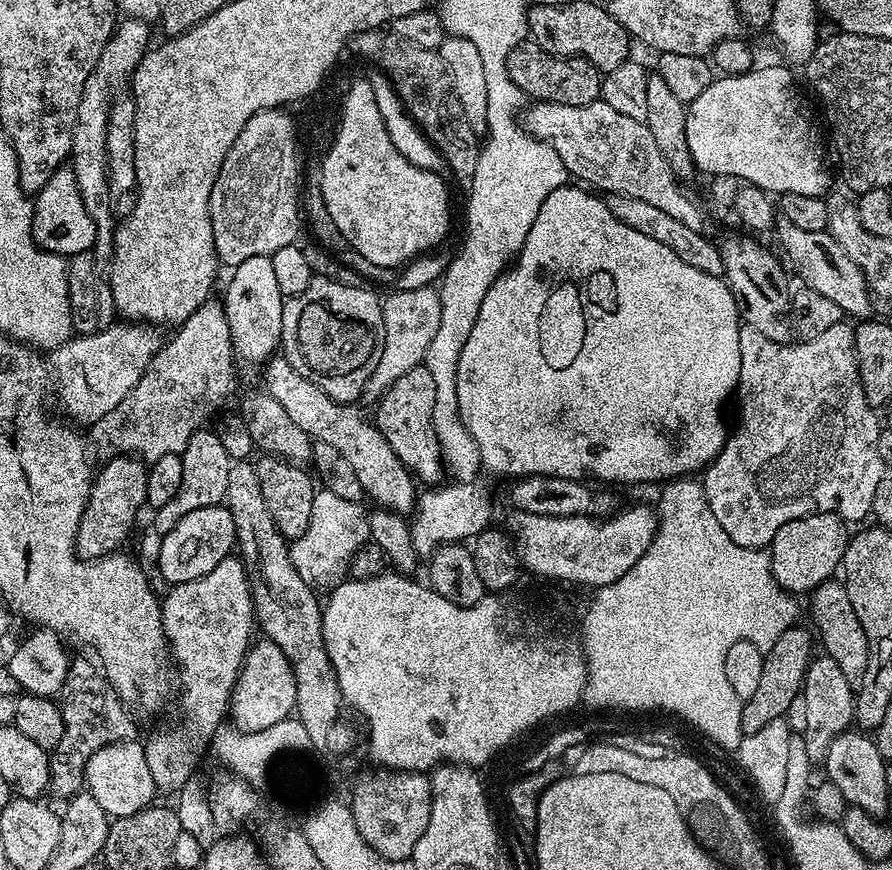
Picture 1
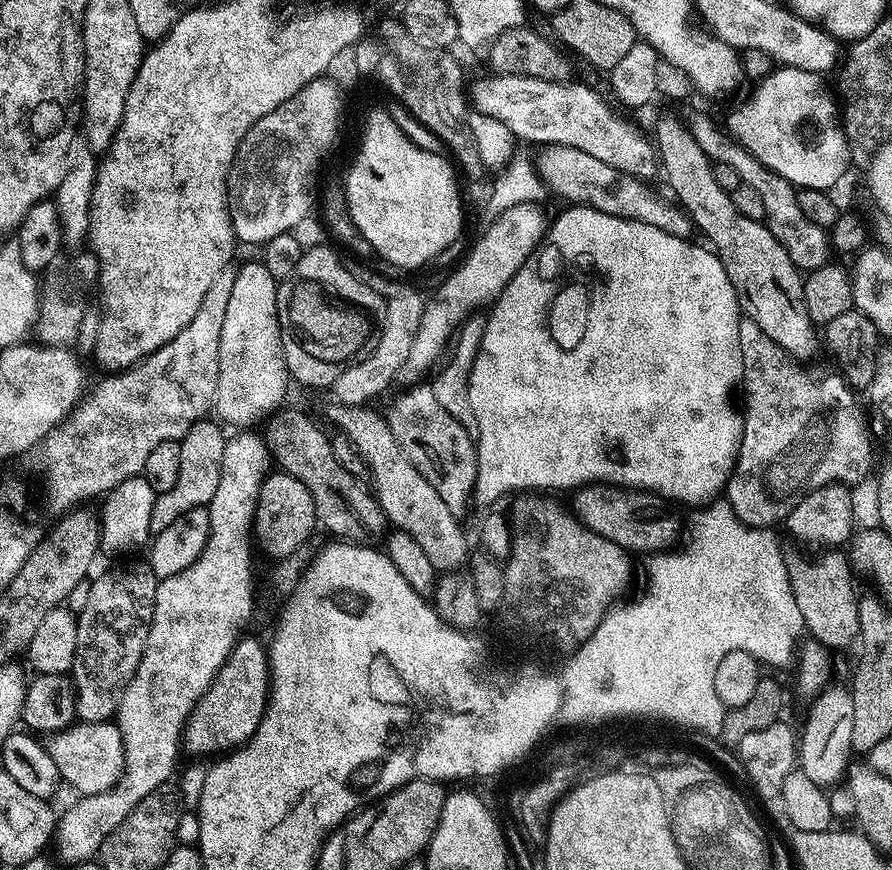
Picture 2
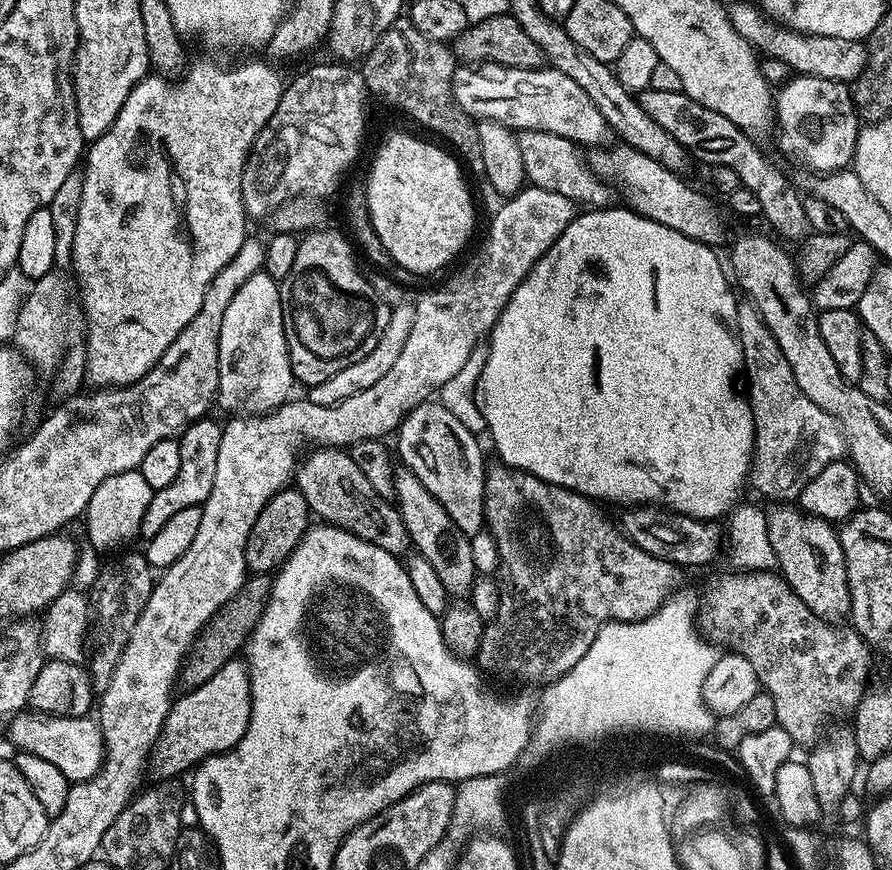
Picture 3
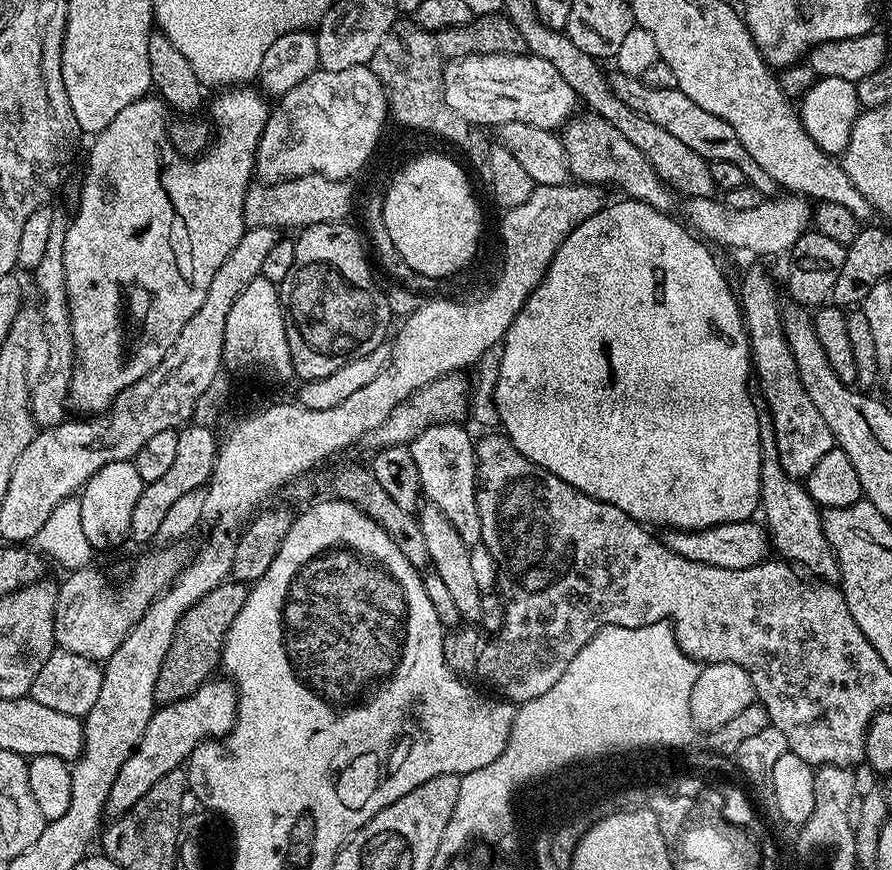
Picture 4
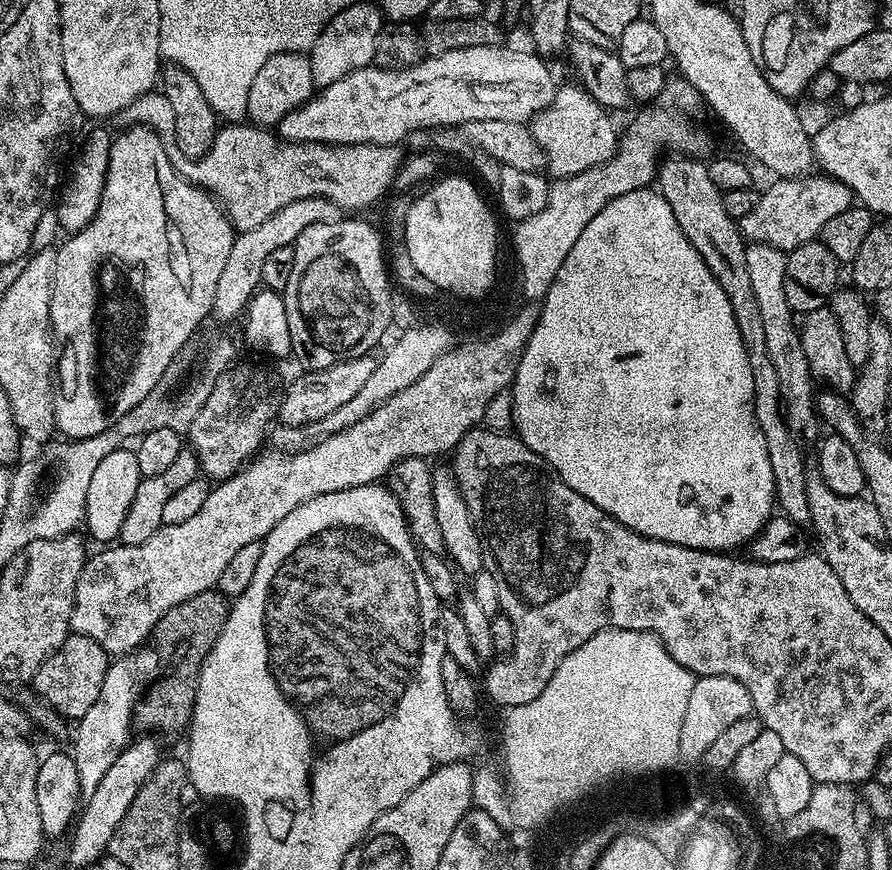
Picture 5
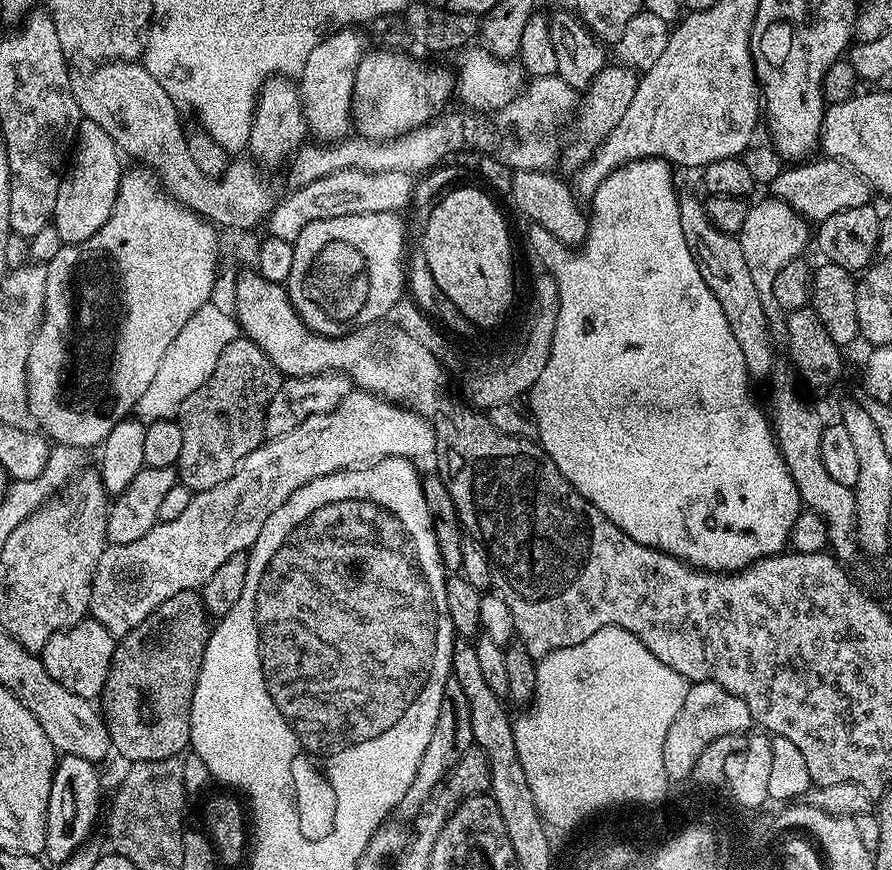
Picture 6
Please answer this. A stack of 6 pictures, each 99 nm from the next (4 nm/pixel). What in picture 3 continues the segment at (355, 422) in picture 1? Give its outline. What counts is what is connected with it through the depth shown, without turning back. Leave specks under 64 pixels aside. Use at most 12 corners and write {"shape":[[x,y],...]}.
{"shape":[[400,470],[394,507],[411,547],[449,595],[478,577],[470,537],[438,498]]}

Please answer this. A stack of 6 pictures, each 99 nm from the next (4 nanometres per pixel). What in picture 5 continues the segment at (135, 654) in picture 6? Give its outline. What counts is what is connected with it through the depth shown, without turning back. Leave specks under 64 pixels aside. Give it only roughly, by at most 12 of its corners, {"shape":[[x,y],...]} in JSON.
{"shape":[[194,594],[157,622],[176,669],[137,699],[141,733],[191,725],[200,671],[229,597]]}

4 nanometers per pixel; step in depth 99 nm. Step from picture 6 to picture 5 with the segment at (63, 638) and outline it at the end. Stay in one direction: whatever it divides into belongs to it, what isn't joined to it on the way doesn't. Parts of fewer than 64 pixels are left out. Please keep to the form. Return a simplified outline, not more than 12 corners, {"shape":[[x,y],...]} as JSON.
{"shape":[[72,634],[30,684],[76,722],[98,699],[108,653]]}

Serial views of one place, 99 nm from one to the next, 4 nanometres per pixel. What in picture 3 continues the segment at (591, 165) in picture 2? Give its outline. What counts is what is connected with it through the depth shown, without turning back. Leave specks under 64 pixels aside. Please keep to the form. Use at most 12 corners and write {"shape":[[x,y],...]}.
{"shape":[[520,132],[531,187],[588,210],[613,203],[613,185],[581,145]]}

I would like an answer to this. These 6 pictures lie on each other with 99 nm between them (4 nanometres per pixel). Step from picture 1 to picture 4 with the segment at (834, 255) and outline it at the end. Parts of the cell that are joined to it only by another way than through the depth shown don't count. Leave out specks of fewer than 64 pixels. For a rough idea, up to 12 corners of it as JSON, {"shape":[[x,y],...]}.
{"shape":[[619,70],[612,93],[704,160],[742,166],[771,197],[778,185],[730,122],[677,87],[654,90]]}

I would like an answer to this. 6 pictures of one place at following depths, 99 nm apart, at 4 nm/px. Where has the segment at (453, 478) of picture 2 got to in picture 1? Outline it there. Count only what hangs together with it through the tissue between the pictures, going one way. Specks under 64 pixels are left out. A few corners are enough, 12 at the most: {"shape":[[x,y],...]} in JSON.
{"shape":[[434,377],[394,382],[374,423],[417,481],[439,485]]}

